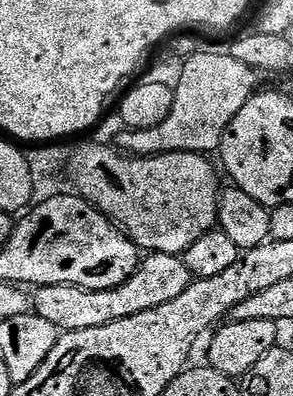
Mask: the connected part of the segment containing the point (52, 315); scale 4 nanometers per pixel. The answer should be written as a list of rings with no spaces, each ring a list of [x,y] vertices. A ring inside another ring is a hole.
[[[149,253],[146,258],[138,264],[131,279],[119,283],[119,287],[91,291],[74,285],[38,285],[31,293],[32,312],[47,319],[47,323],[55,323],[62,333],[91,331],[91,327],[107,327],[107,323],[139,315],[139,311],[151,311],[151,307],[163,307],[163,303],[171,303],[171,299],[187,291],[191,278],[178,254]]]

